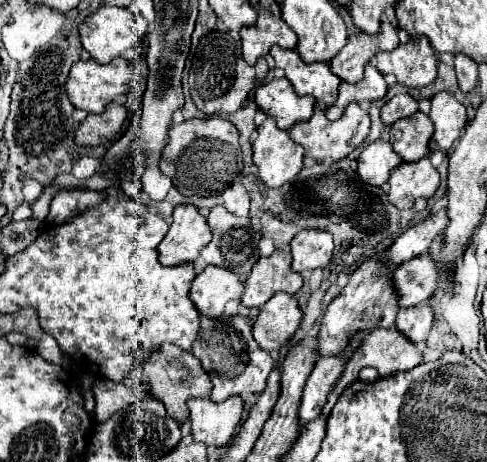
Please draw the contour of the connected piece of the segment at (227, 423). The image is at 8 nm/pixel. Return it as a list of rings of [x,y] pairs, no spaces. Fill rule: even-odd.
[[[232,396],[224,402],[212,402],[210,398],[188,400],[192,438],[206,446],[228,446],[240,426],[244,404],[240,396]]]

